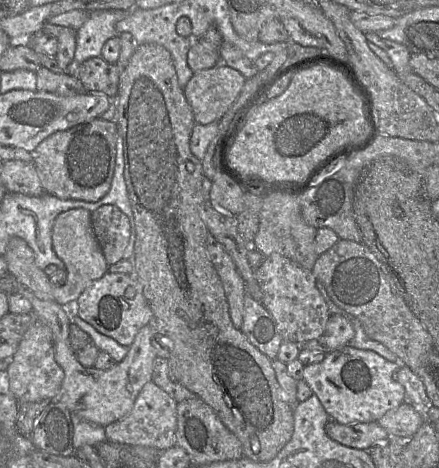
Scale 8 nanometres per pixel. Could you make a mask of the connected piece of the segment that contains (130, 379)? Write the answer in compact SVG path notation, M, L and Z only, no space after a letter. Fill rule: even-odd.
M19 285L19 291L14 294L20 294L27 298L31 304L35 316L45 323L52 331L55 360L64 371L64 379L62 382L61 390L57 401L65 405L70 413L76 414L85 421L100 426L107 426L125 417L133 408L135 400L140 393L143 386L152 381L153 362L157 357L152 346L152 339L155 336L156 330L153 324L148 324L142 327L137 333L133 343L129 347L129 351L125 358L116 363L108 370L99 370L95 368L84 367L77 359L76 353L73 351L69 340L69 327L72 323L72 313L67 306L62 306L53 300L41 299L30 289Z

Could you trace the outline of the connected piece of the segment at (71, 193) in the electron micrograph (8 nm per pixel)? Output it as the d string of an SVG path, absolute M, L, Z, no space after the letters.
M96 118L68 130L57 131L43 140L30 153L45 193L60 199L85 202L103 198L111 188L118 137L115 121Z

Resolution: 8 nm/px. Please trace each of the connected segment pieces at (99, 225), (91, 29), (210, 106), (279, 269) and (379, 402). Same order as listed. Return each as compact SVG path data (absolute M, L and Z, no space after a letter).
M103 205L91 212L91 222L108 265L122 260L130 238L128 217L115 205Z
M132 10L93 11L76 31L75 65L93 58L101 57L104 44L116 37L116 24L128 17Z
M222 62L195 72L183 88L195 122L207 125L219 121L238 98L245 80L239 71Z
M279 255L264 257L255 270L255 277L263 293L262 305L272 315L283 342L303 344L324 334L331 315L312 271L306 270L293 261Z
M349 345L332 351L317 364L305 366L302 379L321 402L330 418L340 424L377 422L388 411L399 407L405 400L405 389L396 380L400 363L393 363L375 352L360 350Z

